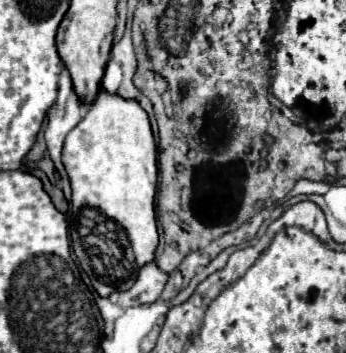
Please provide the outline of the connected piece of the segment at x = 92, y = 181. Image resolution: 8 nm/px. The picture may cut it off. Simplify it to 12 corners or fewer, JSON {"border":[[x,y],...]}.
{"border":[[101,90],[67,134],[73,252],[99,296],[159,242],[157,146]]}

